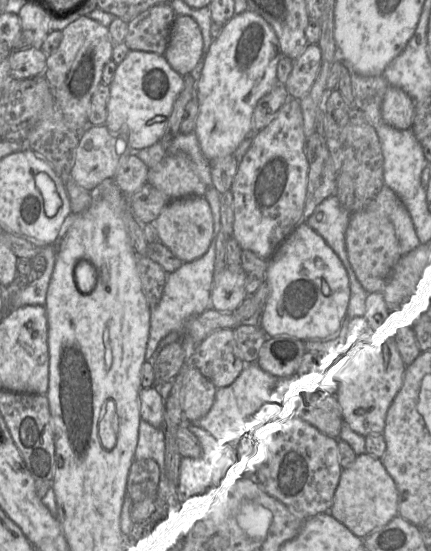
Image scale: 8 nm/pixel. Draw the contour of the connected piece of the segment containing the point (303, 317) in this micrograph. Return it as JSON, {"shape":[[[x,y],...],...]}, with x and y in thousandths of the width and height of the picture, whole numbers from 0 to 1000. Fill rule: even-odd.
{"shape":[[[698,403],[622,472],[617,514],[624,537],[606,570],[603,592],[622,613],[687,613],[698,619],[782,621],[807,608],[817,588],[805,570],[814,526],[803,486],[749,430]]]}

